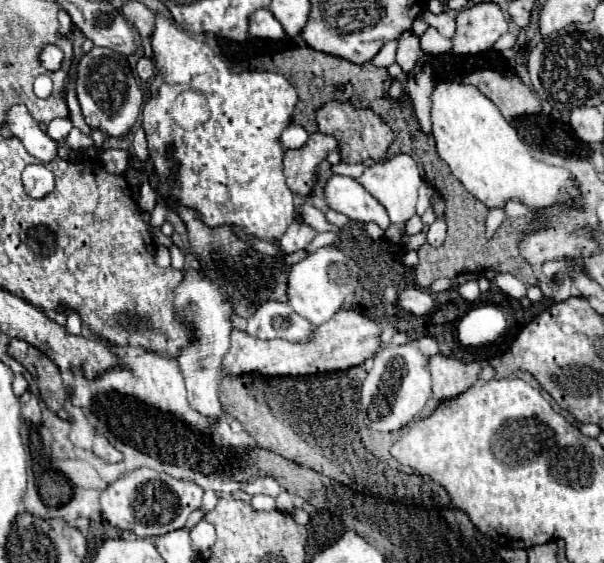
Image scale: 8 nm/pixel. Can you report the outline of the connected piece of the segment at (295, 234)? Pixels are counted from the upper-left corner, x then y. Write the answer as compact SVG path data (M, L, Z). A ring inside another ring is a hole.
M294 221L288 231L280 237L280 247L284 253L294 253L298 249L304 249L312 239L316 237L316 229L302 223L302 221Z

